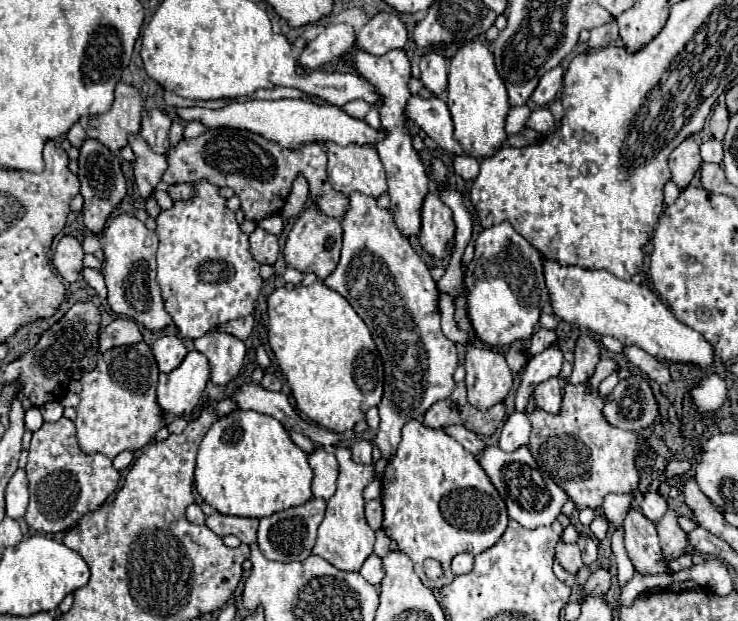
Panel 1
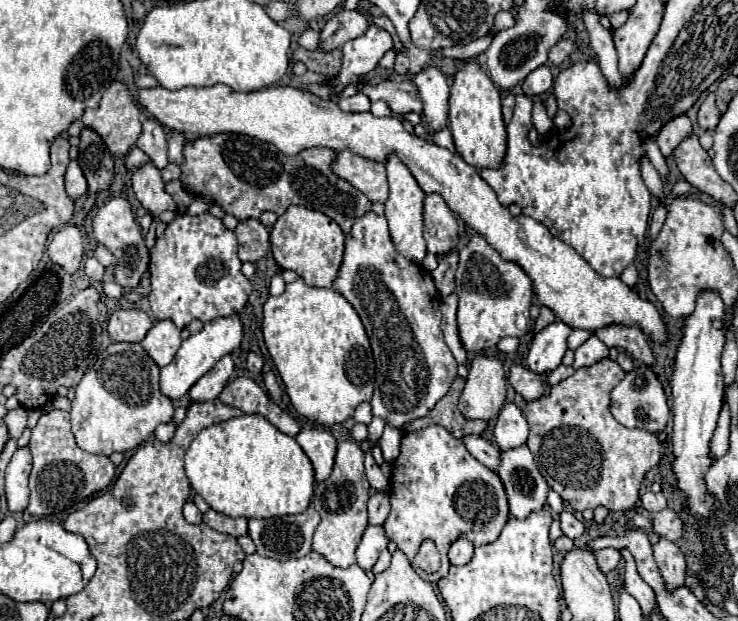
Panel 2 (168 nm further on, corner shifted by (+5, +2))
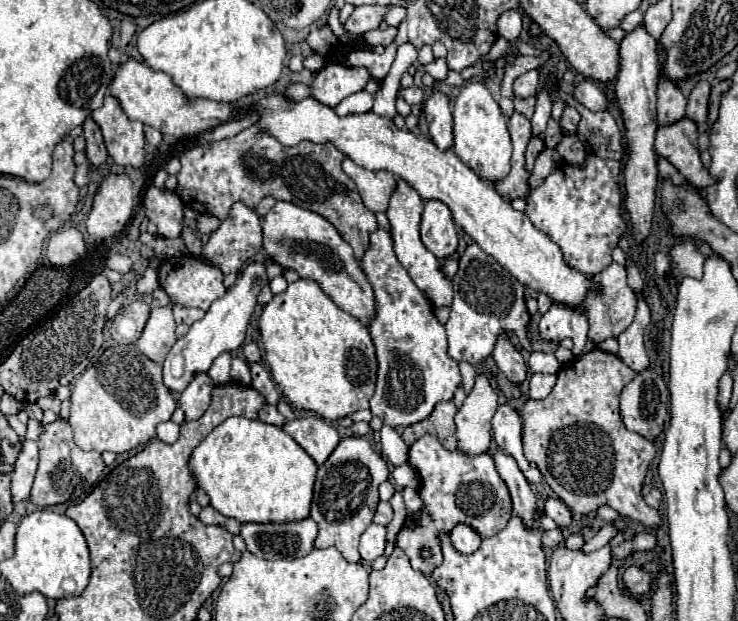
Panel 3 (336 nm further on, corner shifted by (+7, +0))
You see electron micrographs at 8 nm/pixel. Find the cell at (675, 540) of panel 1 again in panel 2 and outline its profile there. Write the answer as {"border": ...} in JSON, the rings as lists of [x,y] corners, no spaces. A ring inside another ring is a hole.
{"border":[[[660,538],[656,544],[654,544],[654,560],[658,564],[658,570],[664,578],[664,586],[668,592],[684,586],[684,570],[686,570],[686,562],[684,562],[684,556],[680,552],[680,548],[666,540],[666,538]]]}

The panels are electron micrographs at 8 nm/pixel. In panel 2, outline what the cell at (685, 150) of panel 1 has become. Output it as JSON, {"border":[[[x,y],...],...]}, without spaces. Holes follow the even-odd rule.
{"border":[[[680,114],[680,118],[672,118],[672,122],[664,124],[660,128],[660,134],[656,136],[660,152],[668,158],[672,154],[672,150],[690,134],[692,134],[692,124],[686,114]]]}

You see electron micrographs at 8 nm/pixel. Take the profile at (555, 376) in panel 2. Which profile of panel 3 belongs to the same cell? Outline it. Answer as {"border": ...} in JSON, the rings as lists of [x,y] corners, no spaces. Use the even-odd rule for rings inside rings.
{"border":[[[532,374],[530,376],[530,398],[534,400],[546,398],[554,388],[556,378],[558,374]]]}

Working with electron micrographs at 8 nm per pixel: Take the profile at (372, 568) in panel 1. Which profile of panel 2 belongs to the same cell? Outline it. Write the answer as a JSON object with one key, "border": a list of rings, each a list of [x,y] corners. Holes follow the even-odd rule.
{"border":[[[368,526],[362,536],[362,542],[358,544],[358,550],[356,550],[358,566],[364,568],[366,572],[370,572],[372,566],[376,564],[380,552],[386,546],[388,546],[388,536],[386,536],[384,528],[382,526]]]}

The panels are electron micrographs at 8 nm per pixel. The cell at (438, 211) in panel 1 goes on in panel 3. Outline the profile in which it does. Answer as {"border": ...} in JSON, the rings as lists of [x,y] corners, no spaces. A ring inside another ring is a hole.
{"border":[[[428,200],[422,212],[422,242],[438,258],[444,260],[456,252],[458,236],[450,208],[440,200]]]}

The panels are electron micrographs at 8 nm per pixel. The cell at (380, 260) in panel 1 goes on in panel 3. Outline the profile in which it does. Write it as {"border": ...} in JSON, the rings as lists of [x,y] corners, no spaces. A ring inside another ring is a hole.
{"border":[[[376,228],[370,234],[370,246],[360,258],[360,268],[372,284],[376,302],[374,318],[368,326],[378,358],[378,382],[370,398],[370,410],[384,424],[406,428],[430,416],[438,402],[452,400],[460,384],[460,370],[448,356],[446,330],[436,320],[432,302],[418,290],[402,264],[398,264],[388,230]]]}

